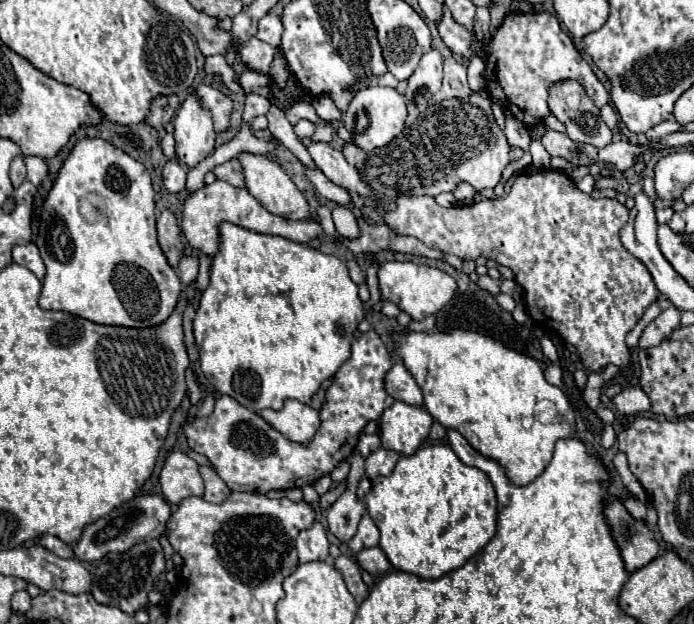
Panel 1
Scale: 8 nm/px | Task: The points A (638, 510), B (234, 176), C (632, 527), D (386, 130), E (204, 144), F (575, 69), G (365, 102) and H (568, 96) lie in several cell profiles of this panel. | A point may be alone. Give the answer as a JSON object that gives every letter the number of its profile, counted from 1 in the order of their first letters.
{"A":1,"B":2,"C":3,"D":4,"E":5,"F":6,"G":4,"H":7}

